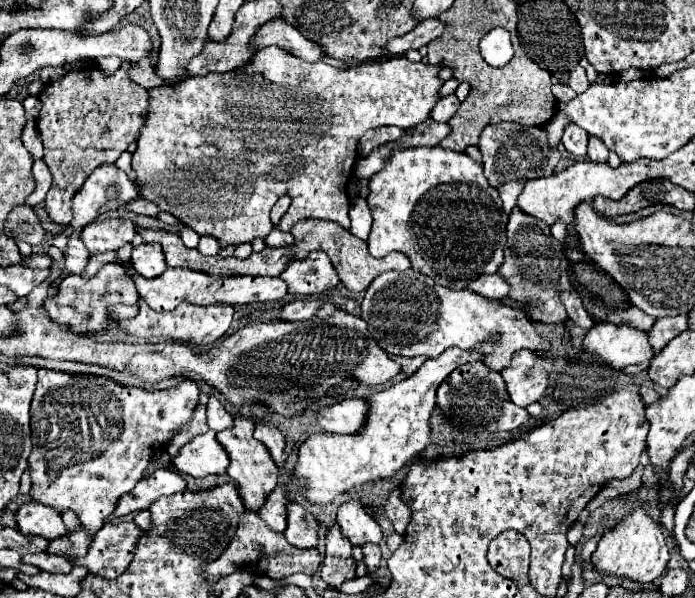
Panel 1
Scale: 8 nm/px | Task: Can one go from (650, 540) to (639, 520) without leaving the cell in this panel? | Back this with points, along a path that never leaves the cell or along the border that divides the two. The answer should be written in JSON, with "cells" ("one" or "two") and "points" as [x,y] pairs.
{"cells":"one","points":[[643,530]]}

